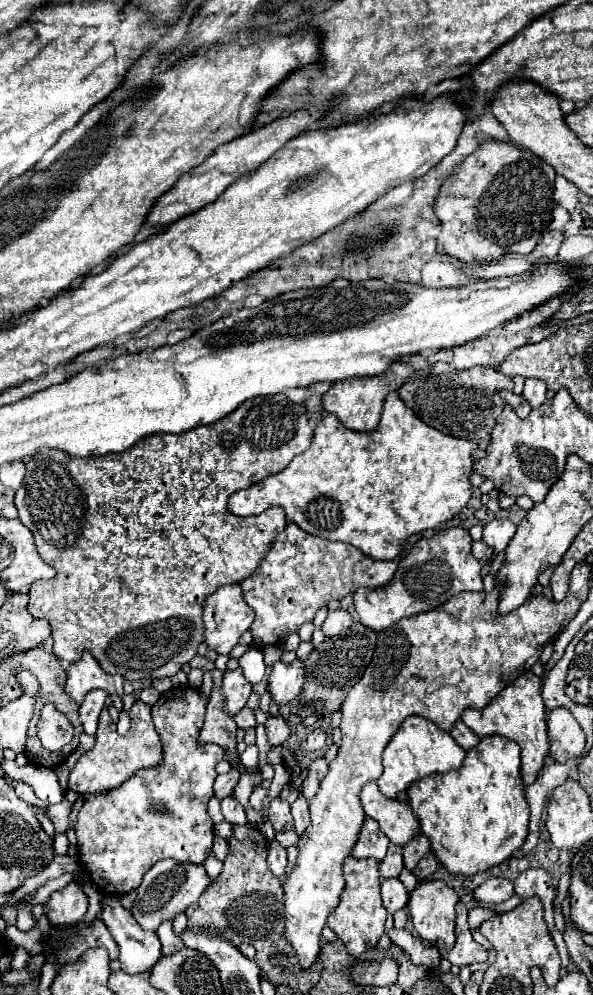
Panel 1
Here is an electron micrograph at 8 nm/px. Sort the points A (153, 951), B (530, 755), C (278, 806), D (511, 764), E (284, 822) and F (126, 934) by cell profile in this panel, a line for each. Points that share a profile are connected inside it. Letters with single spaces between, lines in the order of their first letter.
A F
B
C E
D

